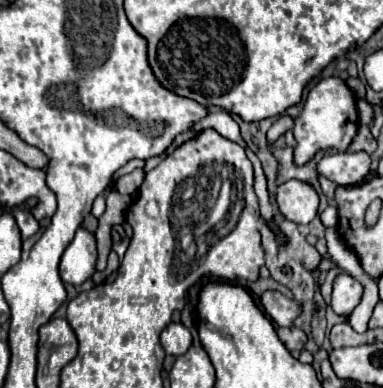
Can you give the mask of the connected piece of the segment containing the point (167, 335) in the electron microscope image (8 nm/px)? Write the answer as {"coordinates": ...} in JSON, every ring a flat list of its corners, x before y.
{"coordinates":[[170,322,160,334,160,342,162,342,162,348,166,350,166,354,180,356,190,348,192,334,182,322]]}

